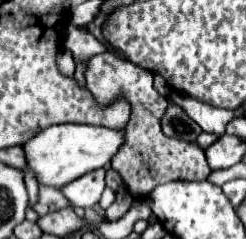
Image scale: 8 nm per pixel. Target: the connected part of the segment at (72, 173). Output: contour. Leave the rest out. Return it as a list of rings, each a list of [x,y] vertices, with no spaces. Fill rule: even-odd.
[[[57,124],[45,128],[41,134],[33,136],[23,146],[27,166],[35,172],[37,182],[53,188],[63,188],[65,184],[77,180],[79,176],[103,168],[121,144],[123,144],[121,130],[109,130],[89,124]]]

